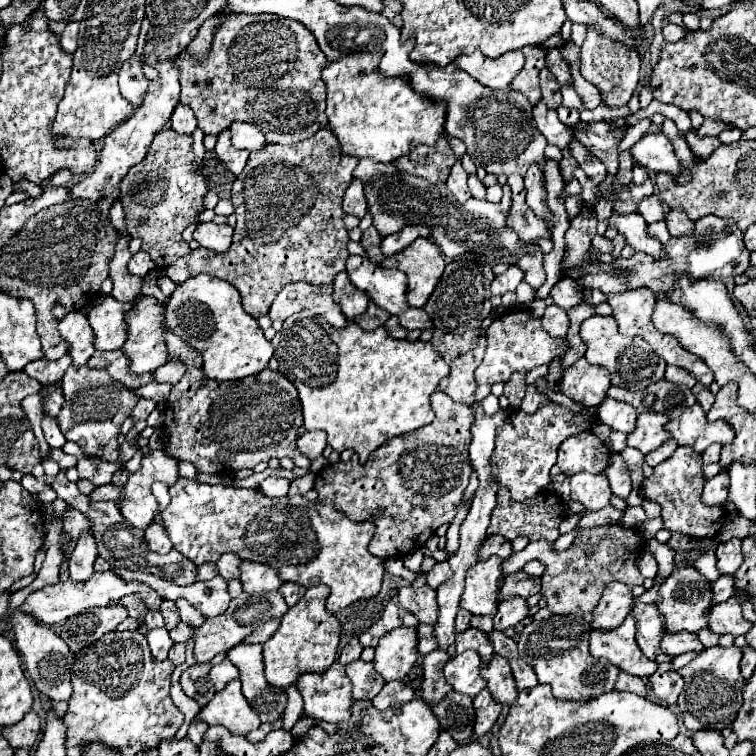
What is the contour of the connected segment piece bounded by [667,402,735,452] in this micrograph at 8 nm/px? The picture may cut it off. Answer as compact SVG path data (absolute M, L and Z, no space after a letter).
M701 404L685 408L685 412L667 424L667 432L679 446L691 446L697 452L705 452L713 442L729 444L735 438L735 430L725 420L707 422Z

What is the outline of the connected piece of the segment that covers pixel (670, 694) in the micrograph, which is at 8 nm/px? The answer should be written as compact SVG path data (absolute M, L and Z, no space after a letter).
M671 662L659 664L657 672L653 676L649 676L649 684L651 684L651 690L655 692L655 696L667 706L677 704L677 698L683 690L683 678L679 676L679 672L673 670Z

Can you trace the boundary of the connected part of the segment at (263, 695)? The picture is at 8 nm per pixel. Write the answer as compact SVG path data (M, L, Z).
M237 644L227 652L227 658L241 670L243 696L257 712L261 722L275 722L285 710L287 696L281 688L267 684L261 650L261 644Z

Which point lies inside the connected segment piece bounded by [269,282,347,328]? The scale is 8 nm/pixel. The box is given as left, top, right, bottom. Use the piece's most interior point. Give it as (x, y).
(293, 298)

